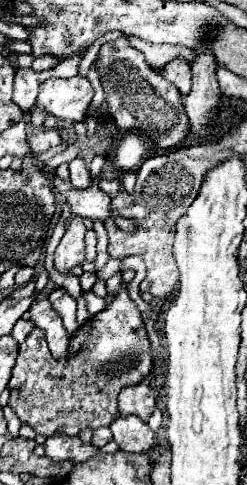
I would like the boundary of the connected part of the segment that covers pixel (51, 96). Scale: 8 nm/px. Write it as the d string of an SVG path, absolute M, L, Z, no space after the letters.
M74 75L70 79L48 79L40 85L36 105L30 113L32 123L42 125L46 113L64 121L82 121L92 97L94 87L86 77Z

